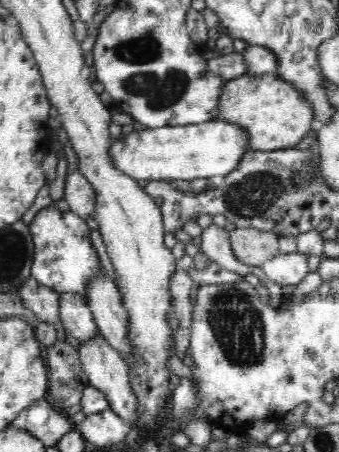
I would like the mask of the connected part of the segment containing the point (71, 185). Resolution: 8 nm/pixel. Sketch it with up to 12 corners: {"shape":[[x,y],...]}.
{"shape":[[75,169],[67,176],[64,199],[84,221],[96,204],[92,184]]}

